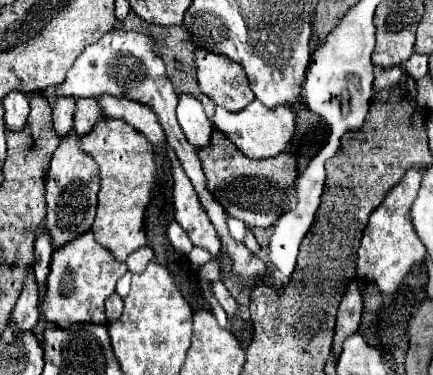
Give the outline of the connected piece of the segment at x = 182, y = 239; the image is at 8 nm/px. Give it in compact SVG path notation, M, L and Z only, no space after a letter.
M173 221L167 228L167 237L173 248L185 256L188 256L193 249L193 244L189 241L187 233L181 229L181 225L177 221Z

